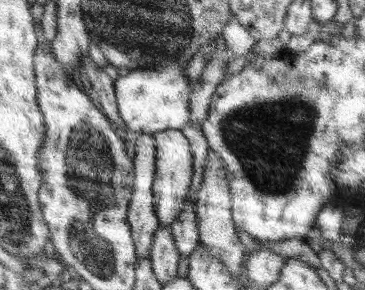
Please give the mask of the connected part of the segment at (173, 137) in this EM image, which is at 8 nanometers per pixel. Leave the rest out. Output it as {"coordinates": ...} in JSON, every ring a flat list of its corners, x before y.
{"coordinates":[[178,129,155,132,156,141,155,181,153,184,154,212,158,217,159,226,172,224,187,200,187,193,193,177,193,154,188,139]]}

